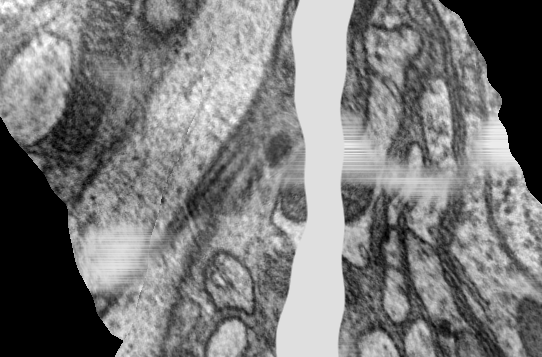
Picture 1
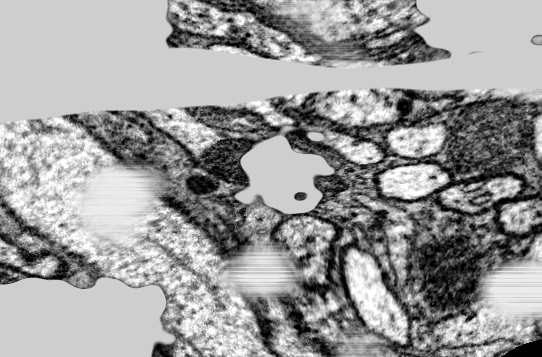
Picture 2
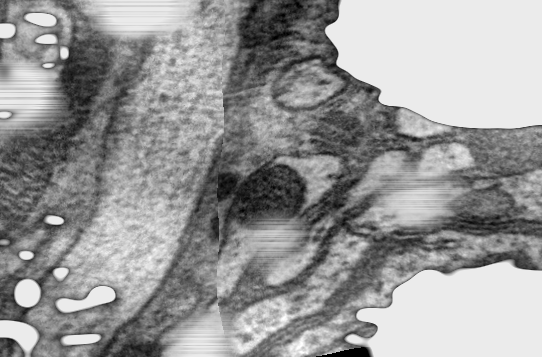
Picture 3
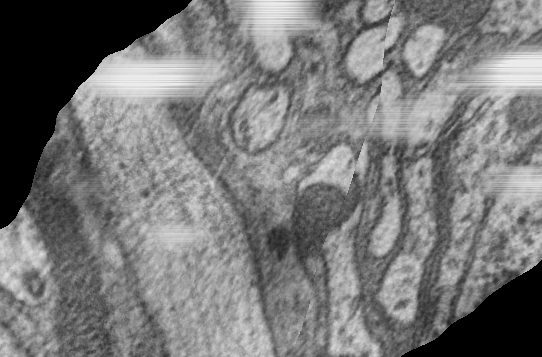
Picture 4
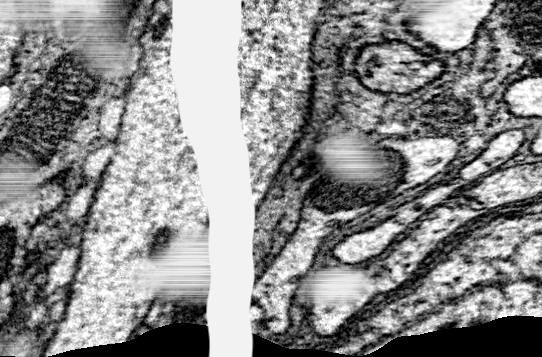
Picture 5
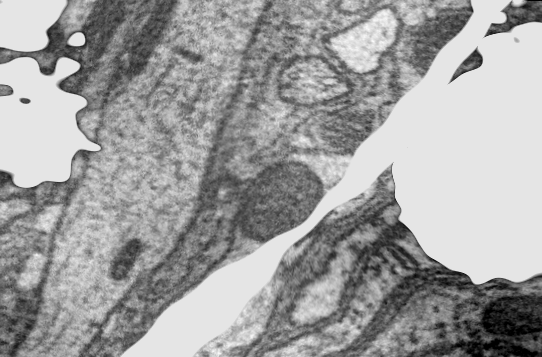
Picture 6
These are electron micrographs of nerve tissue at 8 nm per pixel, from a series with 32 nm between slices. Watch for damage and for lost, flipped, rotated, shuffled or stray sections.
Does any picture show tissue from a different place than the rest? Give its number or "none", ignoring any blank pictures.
none

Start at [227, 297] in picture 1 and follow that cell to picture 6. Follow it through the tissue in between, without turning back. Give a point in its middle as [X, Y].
[301, 85]

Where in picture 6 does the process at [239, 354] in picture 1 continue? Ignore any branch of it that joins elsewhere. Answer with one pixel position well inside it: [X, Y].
[357, 51]

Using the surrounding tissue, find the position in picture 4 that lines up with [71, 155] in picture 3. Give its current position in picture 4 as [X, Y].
[111, 304]

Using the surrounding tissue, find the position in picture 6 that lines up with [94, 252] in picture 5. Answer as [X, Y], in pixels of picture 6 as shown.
[61, 263]

